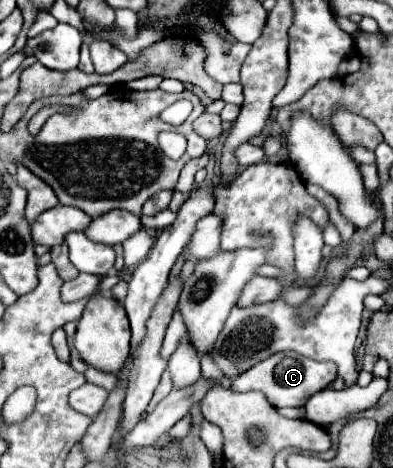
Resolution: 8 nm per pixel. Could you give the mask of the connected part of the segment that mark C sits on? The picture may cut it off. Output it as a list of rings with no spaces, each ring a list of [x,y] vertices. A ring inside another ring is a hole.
[[[283,351],[283,353],[275,353],[271,357],[267,357],[265,361],[259,361],[259,365],[253,365],[251,369],[247,369],[247,373],[241,373],[231,389],[239,391],[239,393],[247,393],[247,391],[261,391],[267,401],[271,401],[273,407],[281,409],[281,407],[303,407],[311,395],[315,395],[317,391],[329,387],[337,377],[337,365],[331,361],[313,361],[307,359],[299,353],[291,353],[291,351]]]

